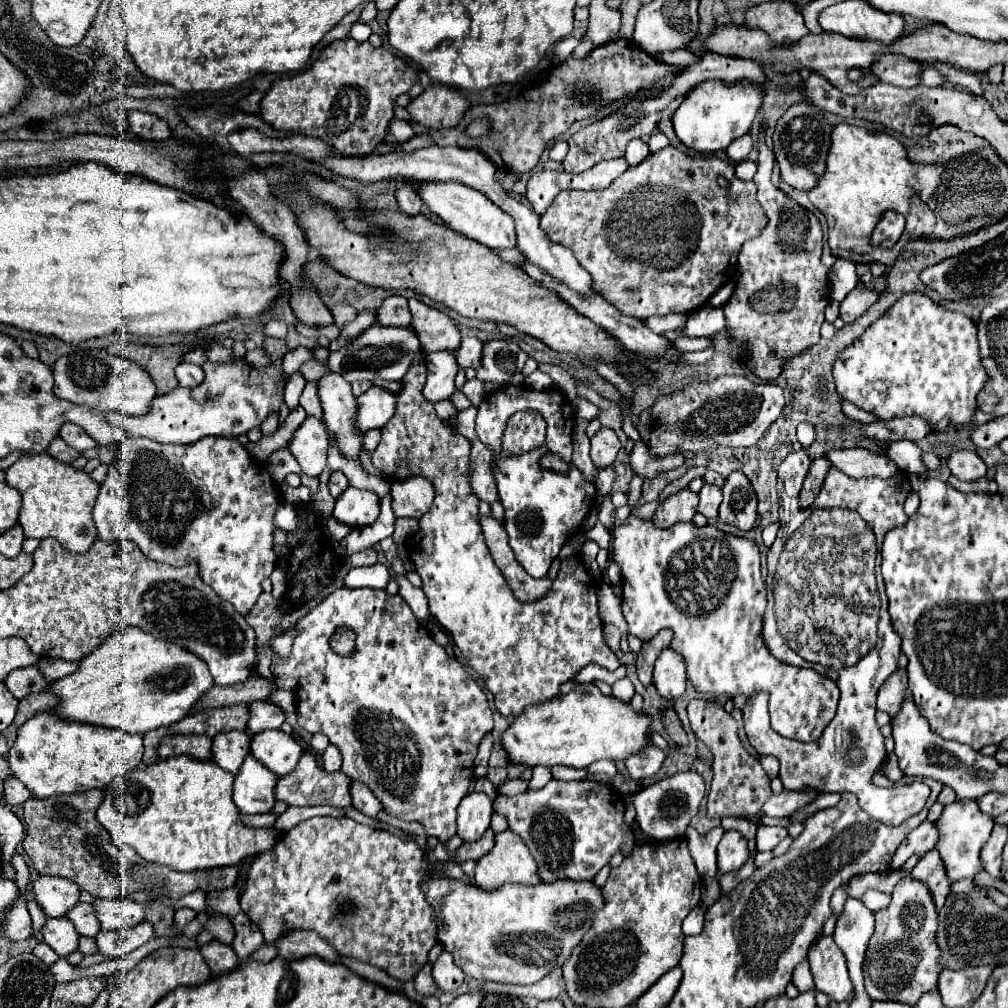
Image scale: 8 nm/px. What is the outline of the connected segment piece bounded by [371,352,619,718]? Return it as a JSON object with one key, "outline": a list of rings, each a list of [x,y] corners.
{"outline":[[[419,352],[413,358],[413,364],[409,366],[407,374],[399,380],[403,388],[401,392],[397,392],[397,410],[393,418],[381,428],[383,438],[377,450],[371,454],[371,460],[377,470],[391,480],[403,480],[417,474],[433,482],[437,496],[429,512],[419,520],[419,536],[411,536],[409,544],[405,544],[409,558],[413,560],[417,574],[423,578],[423,592],[429,600],[429,612],[433,620],[453,638],[455,646],[459,646],[467,662],[483,678],[485,686],[495,698],[497,712],[505,718],[515,718],[529,704],[559,696],[561,684],[573,680],[587,664],[597,664],[613,672],[619,668],[619,660],[603,640],[603,622],[599,618],[599,606],[595,596],[597,584],[589,574],[581,554],[571,554],[561,560],[559,572],[549,592],[541,600],[521,604],[513,596],[501,570],[495,566],[491,554],[487,552],[483,534],[477,524],[479,498],[473,494],[467,474],[471,444],[437,416],[431,402],[423,400],[421,390],[425,384],[425,376],[425,354]]]}

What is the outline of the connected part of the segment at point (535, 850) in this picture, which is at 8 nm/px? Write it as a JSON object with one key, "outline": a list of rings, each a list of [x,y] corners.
{"outline":[[[551,780],[541,790],[527,790],[519,796],[503,796],[495,798],[495,812],[503,814],[509,820],[509,830],[517,832],[521,840],[527,844],[531,856],[537,862],[541,882],[555,880],[593,880],[595,874],[609,862],[615,852],[621,852],[625,858],[631,854],[635,846],[635,836],[631,828],[625,824],[625,798],[615,792],[609,784],[579,780],[579,782],[563,782]]]}

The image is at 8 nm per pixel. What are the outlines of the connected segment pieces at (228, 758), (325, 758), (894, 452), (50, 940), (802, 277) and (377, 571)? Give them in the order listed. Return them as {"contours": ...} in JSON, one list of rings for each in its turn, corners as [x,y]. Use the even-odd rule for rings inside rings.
{"contours":[[[[225,732],[215,740],[215,764],[223,770],[237,774],[243,760],[251,754],[251,738],[245,732]]],[[[329,744],[327,750],[321,756],[321,762],[323,762],[323,768],[327,772],[335,772],[335,770],[341,768],[341,752],[333,744]]],[[[891,442],[887,456],[903,470],[911,474],[927,474],[927,468],[921,462],[921,450],[915,442]]],[[[65,916],[65,918],[47,918],[45,926],[43,926],[43,938],[45,942],[57,952],[59,958],[67,958],[69,954],[77,952],[79,948],[79,934],[75,930],[75,926],[71,924],[71,920]]],[[[765,132],[759,136],[759,170],[753,178],[757,184],[757,200],[763,204],[767,212],[769,224],[763,230],[763,236],[747,240],[739,252],[739,264],[743,264],[743,276],[737,280],[737,286],[723,306],[725,314],[725,330],[731,336],[731,358],[745,366],[751,374],[765,382],[773,382],[781,372],[789,358],[801,354],[819,342],[819,328],[825,322],[823,310],[829,304],[829,286],[827,286],[827,266],[821,262],[823,250],[823,234],[819,220],[805,210],[801,204],[791,200],[785,192],[773,186],[771,168],[775,164],[773,152],[765,146]]],[[[373,564],[369,568],[353,568],[345,580],[345,588],[357,588],[357,586],[367,586],[367,588],[385,588],[389,582],[389,570],[383,564]]]]}

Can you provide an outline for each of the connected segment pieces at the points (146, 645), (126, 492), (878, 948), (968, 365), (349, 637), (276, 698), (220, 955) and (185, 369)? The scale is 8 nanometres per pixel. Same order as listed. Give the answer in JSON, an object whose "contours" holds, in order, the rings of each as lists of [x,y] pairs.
{"contours":[[[[125,628],[117,634],[113,634],[111,638],[107,638],[107,642],[103,642],[95,652],[87,654],[81,660],[81,666],[77,672],[57,680],[47,690],[51,690],[53,694],[57,694],[61,698],[55,712],[63,718],[145,734],[151,728],[167,726],[167,724],[173,724],[173,722],[185,718],[189,714],[191,706],[209,688],[213,688],[213,676],[209,674],[209,668],[201,658],[183,650],[177,644],[149,636],[147,632],[143,632],[139,628]]],[[[131,438],[119,444],[119,456],[109,466],[107,478],[99,488],[99,498],[93,508],[97,538],[103,542],[133,540],[147,558],[169,566],[183,566],[195,560],[203,582],[223,600],[231,602],[239,614],[247,616],[263,592],[261,582],[269,578],[277,562],[273,540],[277,526],[273,516],[283,498],[275,486],[275,480],[271,480],[263,464],[237,440],[207,438],[191,446],[180,446]]],[[[907,876],[895,886],[889,906],[875,912],[875,932],[865,952],[863,976],[871,1000],[893,1000],[913,1006],[921,994],[937,990],[939,972],[943,970],[939,964],[941,952],[935,940],[937,916],[939,910],[933,904],[927,884]]],[[[911,292],[897,300],[887,314],[871,324],[849,348],[839,352],[833,362],[833,378],[841,398],[847,398],[857,408],[875,416],[891,418],[913,414],[931,420],[931,424],[937,424],[943,416],[951,416],[955,424],[965,426],[977,410],[977,394],[989,376],[979,360],[975,322],[961,312],[941,308],[921,292]]],[[[341,630],[341,632],[337,632],[337,634],[335,634],[335,640],[333,640],[331,644],[333,644],[333,648],[335,648],[337,652],[347,654],[347,652],[351,650],[351,644],[355,644],[353,632],[349,632],[349,630]]],[[[279,690],[279,692],[271,694],[269,702],[279,704],[285,712],[295,712],[295,694],[289,692],[289,690]]],[[[219,940],[205,944],[201,948],[201,954],[209,966],[209,970],[219,976],[219,974],[227,974],[231,970],[235,970],[239,966],[239,956],[235,954],[235,950],[227,944],[221,944]]],[[[179,364],[177,368],[177,378],[179,378],[179,386],[183,388],[195,388],[203,382],[205,374],[203,374],[203,368],[201,366],[193,366],[193,364]]]]}

